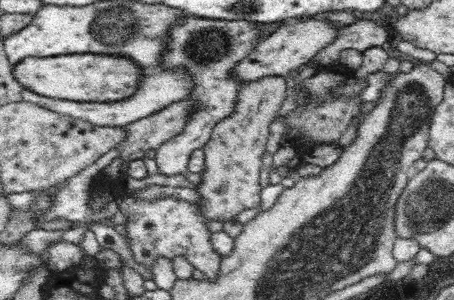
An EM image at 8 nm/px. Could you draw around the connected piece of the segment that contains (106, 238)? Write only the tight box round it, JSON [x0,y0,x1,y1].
[87,220,152,279]

